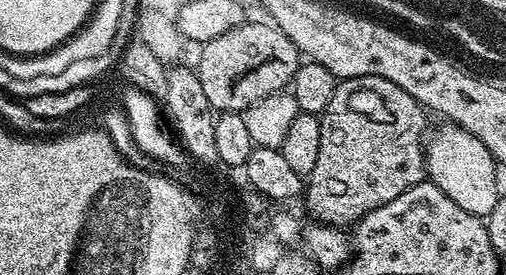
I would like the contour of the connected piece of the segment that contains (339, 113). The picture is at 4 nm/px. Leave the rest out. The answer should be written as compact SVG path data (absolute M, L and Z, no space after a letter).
M379 75L338 82L331 101L320 116L320 155L316 157L316 170L312 170L304 188L306 208L313 219L327 226L357 225L372 210L400 198L404 190L423 183L426 171L427 109L408 90L404 90Z

